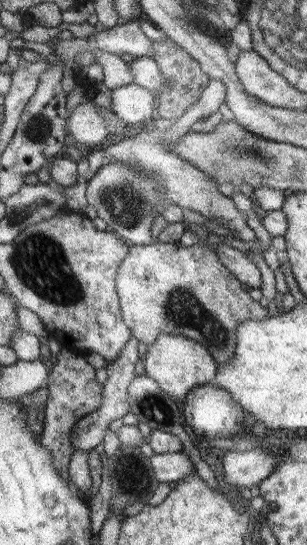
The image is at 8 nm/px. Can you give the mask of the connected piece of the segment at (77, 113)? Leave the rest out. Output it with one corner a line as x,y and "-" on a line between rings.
87,98
73,109
66,122
73,142
86,144
93,149
98,148
99,142
107,135
106,124
94,106
92,100

